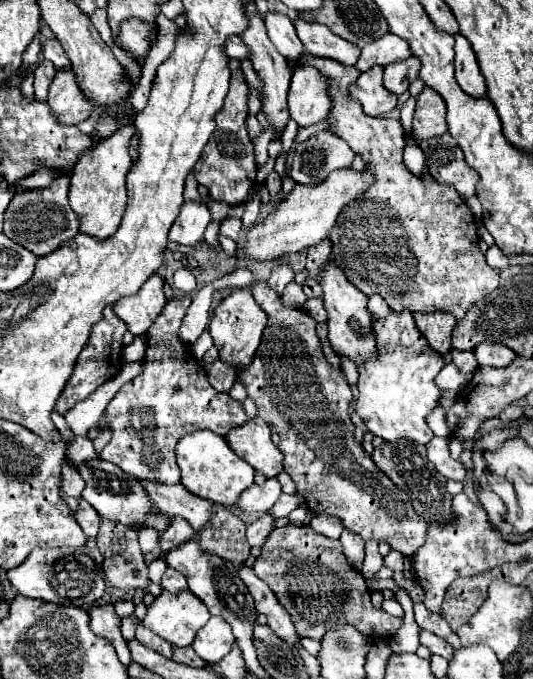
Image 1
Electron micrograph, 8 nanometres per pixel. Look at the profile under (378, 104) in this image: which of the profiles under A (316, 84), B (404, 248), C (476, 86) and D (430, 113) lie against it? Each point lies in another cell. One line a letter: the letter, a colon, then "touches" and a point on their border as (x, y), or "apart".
A: apart
B: touches (359, 102)
C: apart
D: apart

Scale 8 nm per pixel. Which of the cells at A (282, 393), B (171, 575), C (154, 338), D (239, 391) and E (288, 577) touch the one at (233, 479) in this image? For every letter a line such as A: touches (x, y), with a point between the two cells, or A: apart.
A: apart
B: apart
C: touches (182, 437)
D: apart
E: apart

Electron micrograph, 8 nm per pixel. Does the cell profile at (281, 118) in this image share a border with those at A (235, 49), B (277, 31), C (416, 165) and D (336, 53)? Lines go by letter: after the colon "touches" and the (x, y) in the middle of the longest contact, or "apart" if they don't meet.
A: touches (244, 44)
B: touches (273, 43)
C: apart
D: apart

